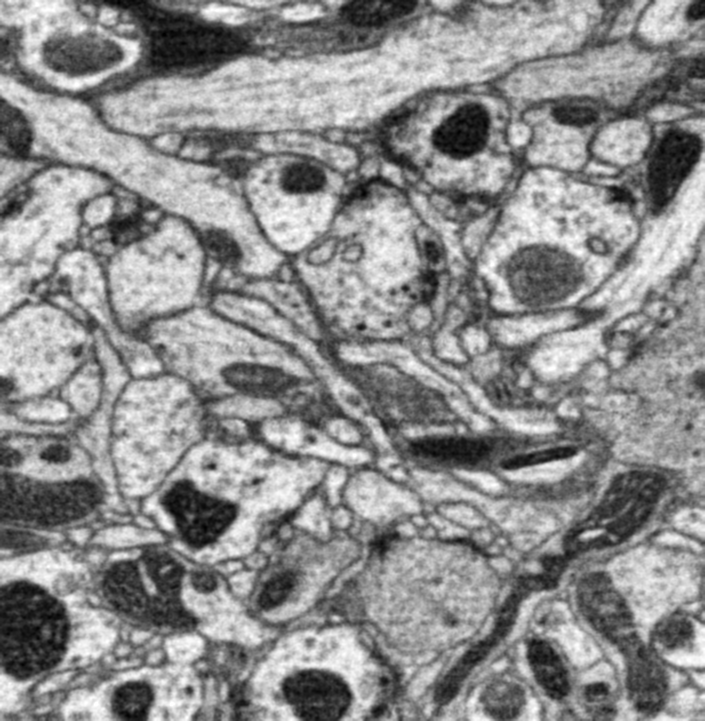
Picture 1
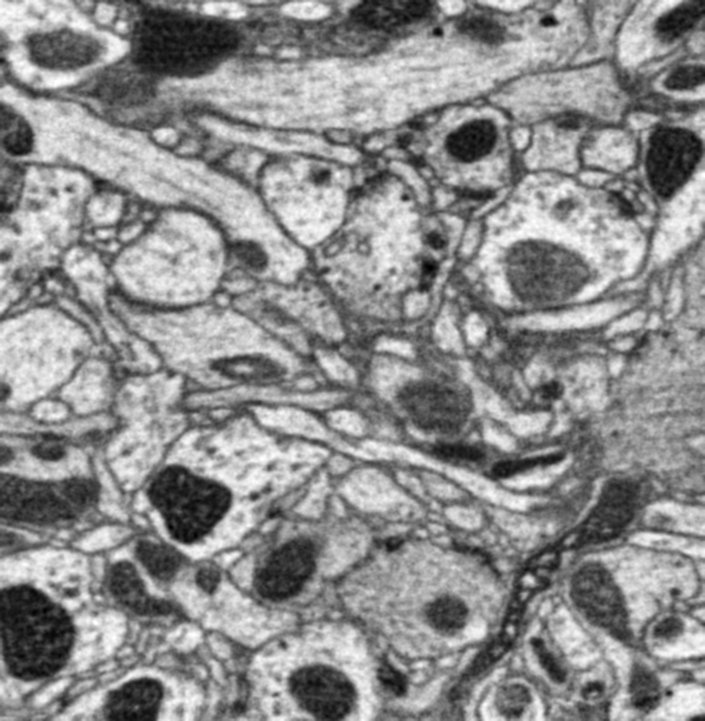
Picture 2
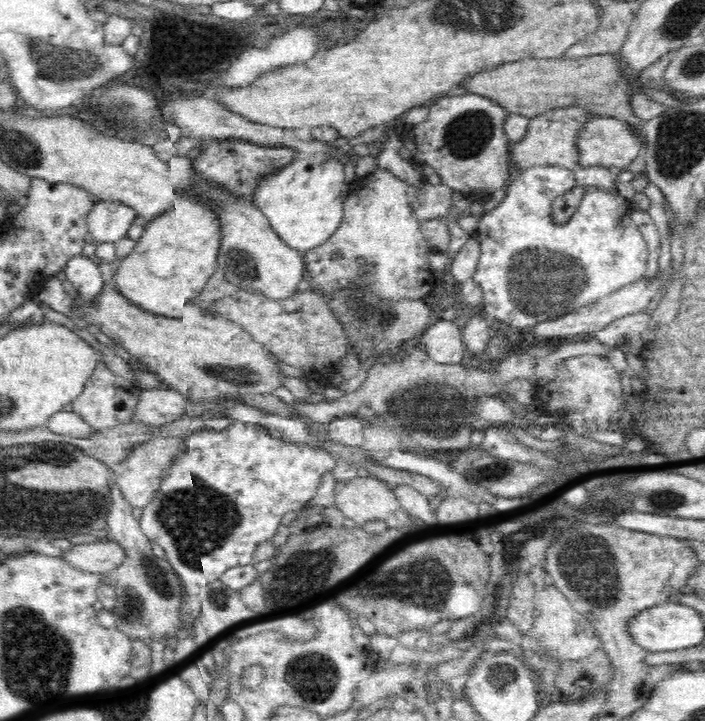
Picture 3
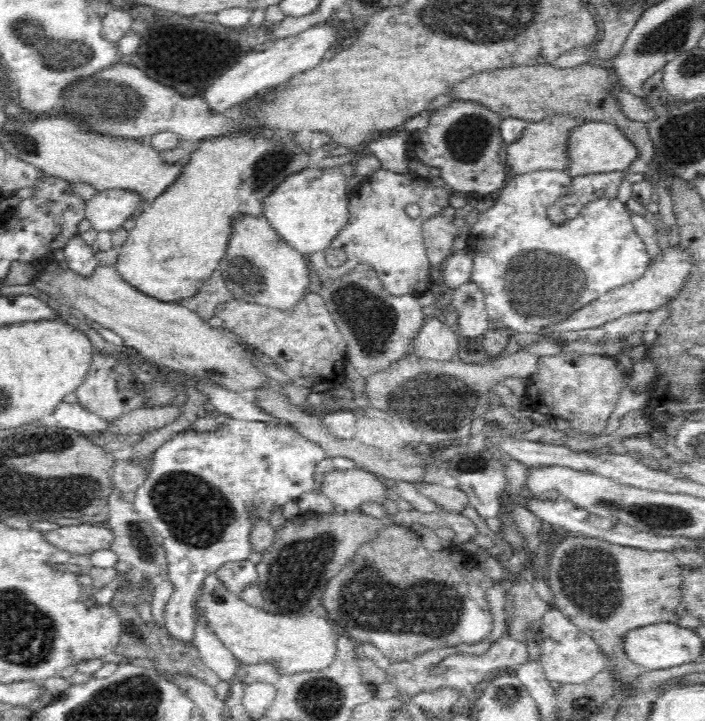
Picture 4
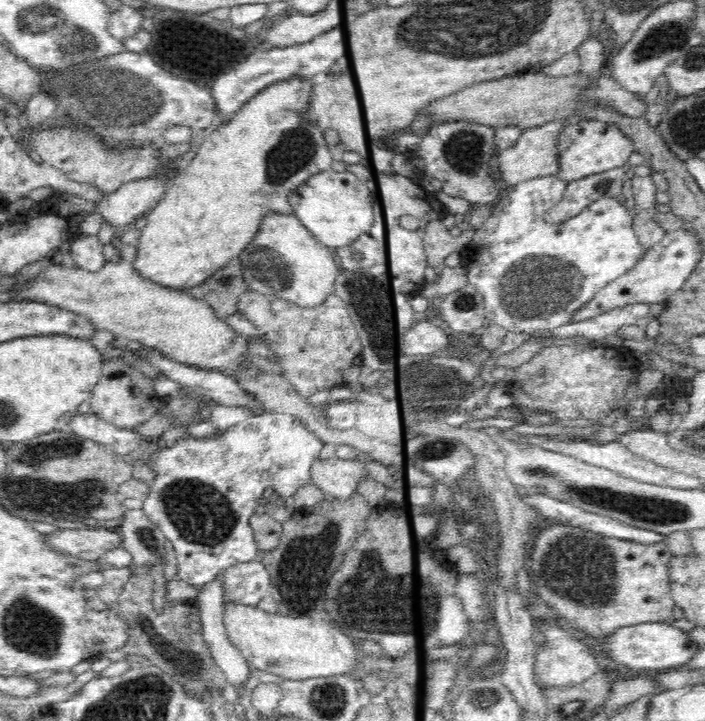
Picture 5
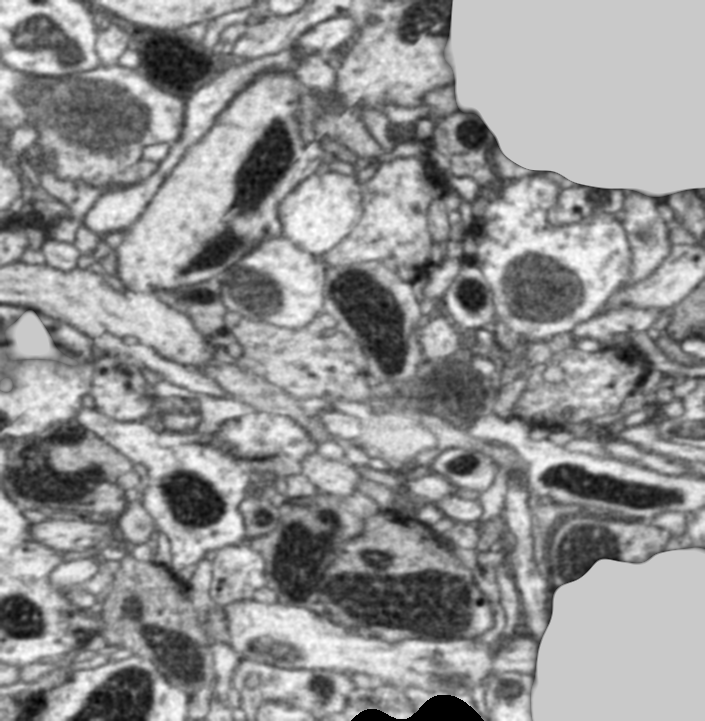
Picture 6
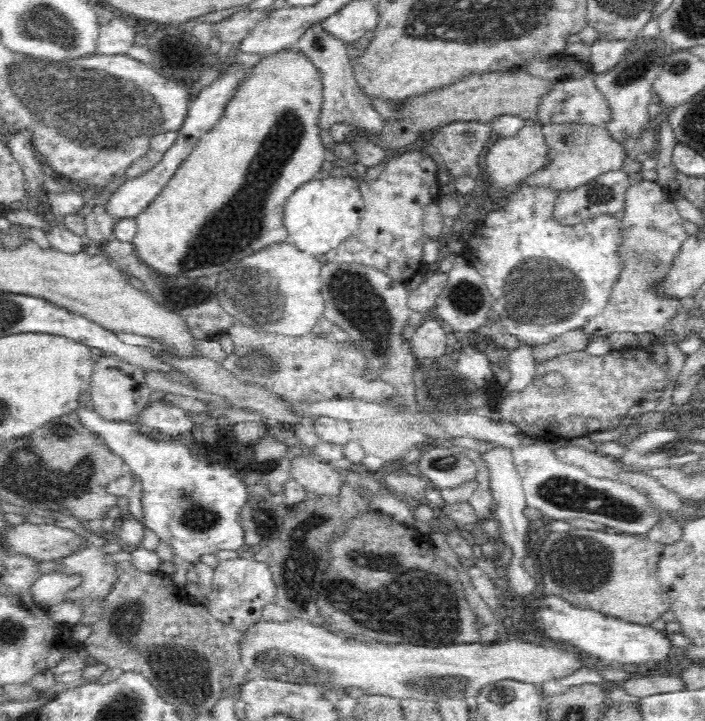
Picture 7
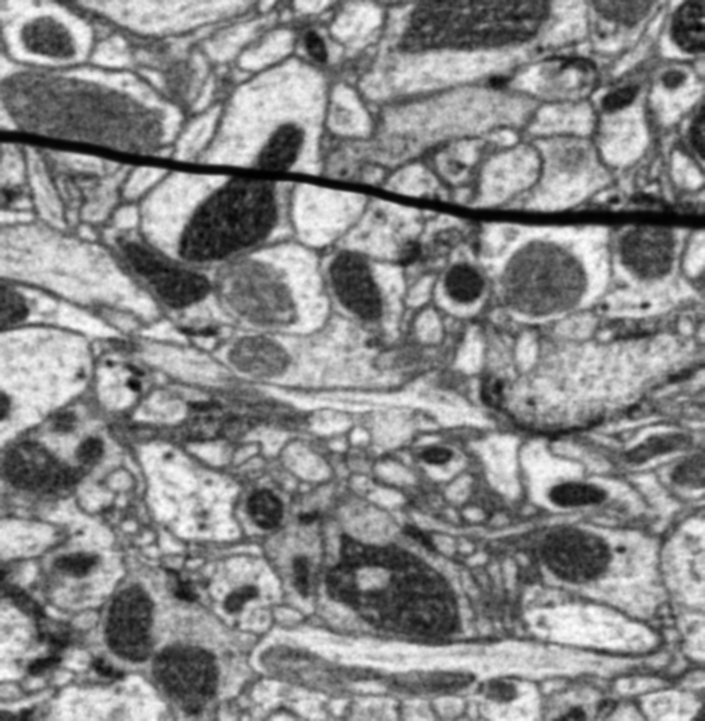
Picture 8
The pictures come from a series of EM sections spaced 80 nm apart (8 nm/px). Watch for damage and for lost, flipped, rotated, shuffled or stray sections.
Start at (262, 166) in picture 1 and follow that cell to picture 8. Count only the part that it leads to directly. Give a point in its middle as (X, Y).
(326, 203)

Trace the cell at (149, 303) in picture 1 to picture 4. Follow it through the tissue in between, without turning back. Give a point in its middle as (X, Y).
(179, 240)

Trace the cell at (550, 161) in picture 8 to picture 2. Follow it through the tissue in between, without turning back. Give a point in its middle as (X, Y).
(612, 149)

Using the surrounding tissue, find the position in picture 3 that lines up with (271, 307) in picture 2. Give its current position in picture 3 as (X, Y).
(258, 311)

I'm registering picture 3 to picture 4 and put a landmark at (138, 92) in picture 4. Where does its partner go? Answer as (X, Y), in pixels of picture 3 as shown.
(140, 101)

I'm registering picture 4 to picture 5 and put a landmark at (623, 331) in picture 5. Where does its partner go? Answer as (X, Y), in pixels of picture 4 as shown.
(628, 338)

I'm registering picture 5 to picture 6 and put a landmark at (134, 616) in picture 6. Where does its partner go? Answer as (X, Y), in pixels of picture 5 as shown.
(144, 628)

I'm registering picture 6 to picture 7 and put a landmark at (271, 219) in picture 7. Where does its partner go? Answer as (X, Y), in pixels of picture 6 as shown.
(273, 221)

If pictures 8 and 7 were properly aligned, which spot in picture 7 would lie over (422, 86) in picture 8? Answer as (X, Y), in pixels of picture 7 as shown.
(423, 75)

